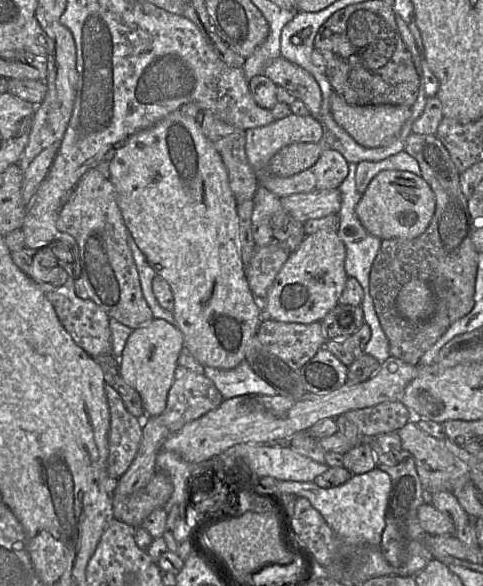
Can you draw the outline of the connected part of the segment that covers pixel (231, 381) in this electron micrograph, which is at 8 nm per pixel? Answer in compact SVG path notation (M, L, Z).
M246 360L232 369L204 366L204 375L213 381L224 399L244 394L277 395L275 388L261 378Z

